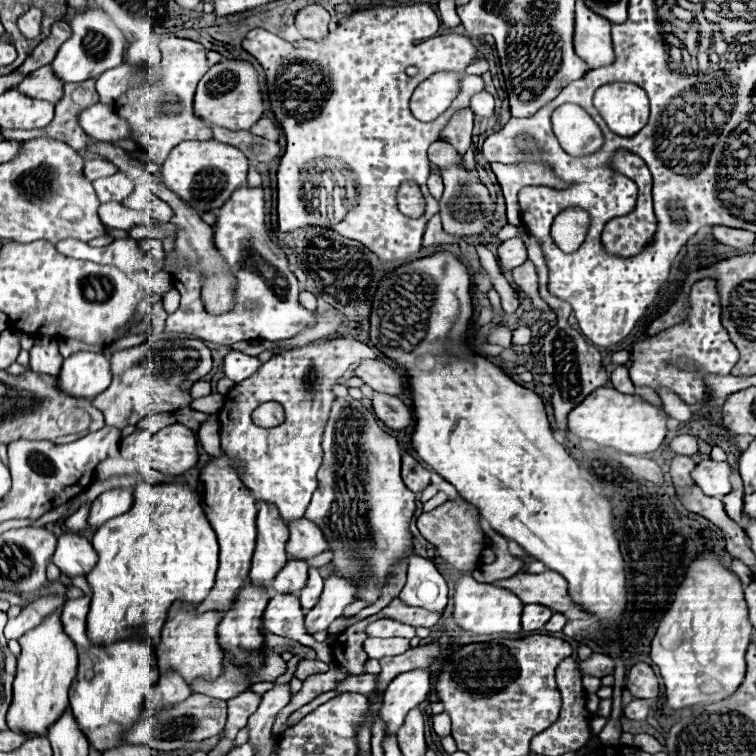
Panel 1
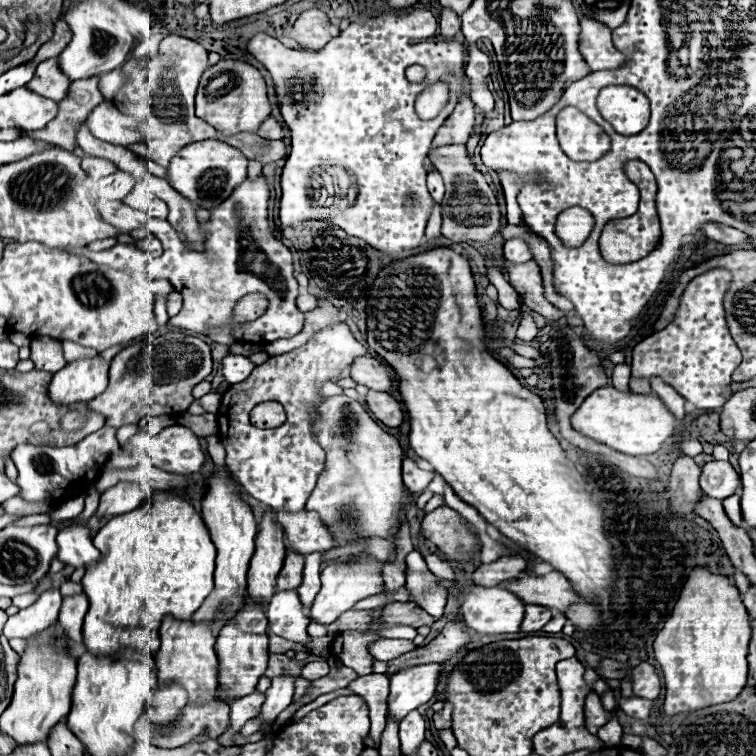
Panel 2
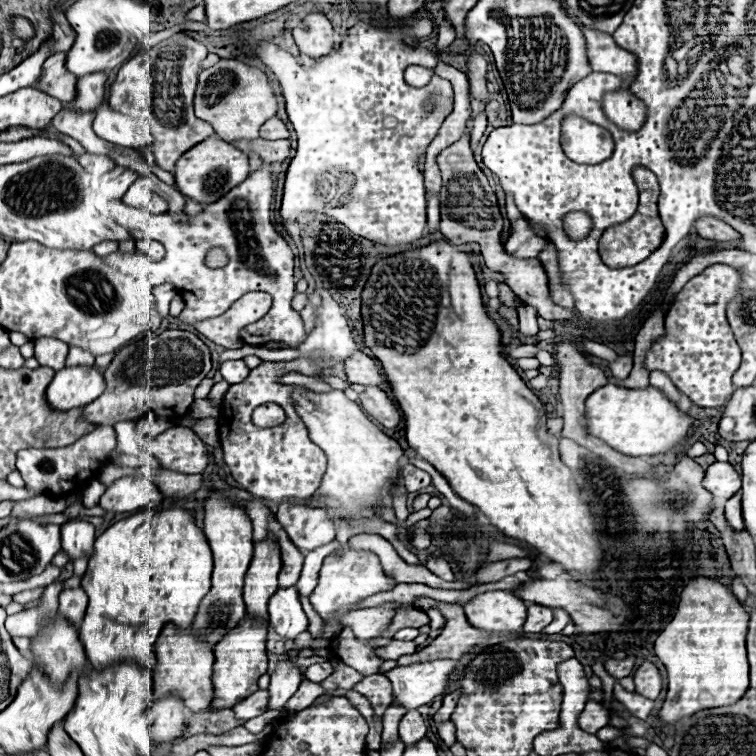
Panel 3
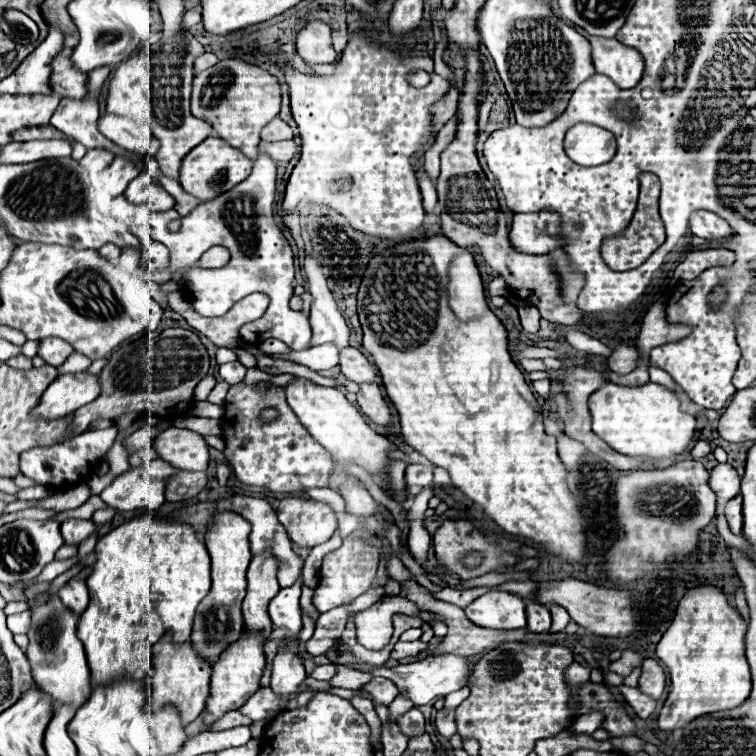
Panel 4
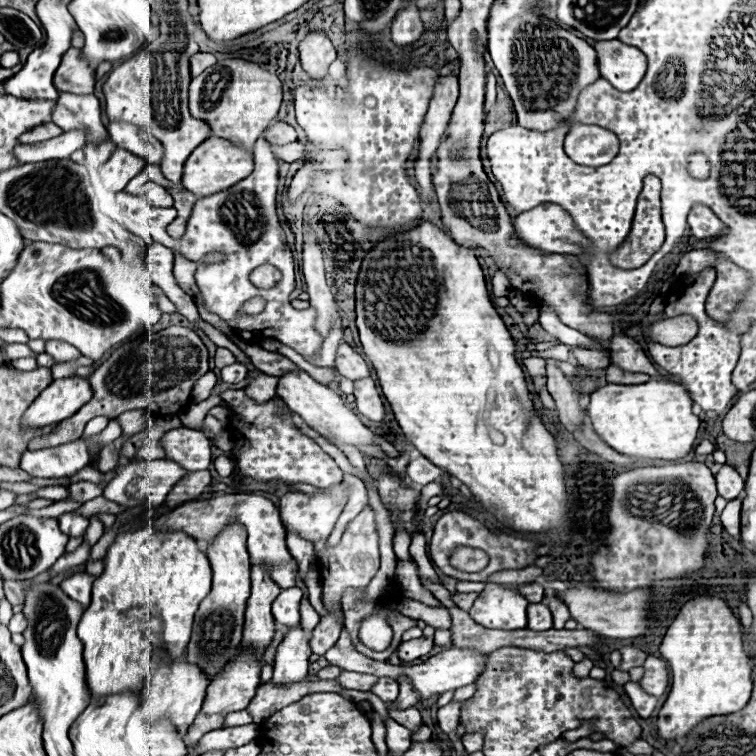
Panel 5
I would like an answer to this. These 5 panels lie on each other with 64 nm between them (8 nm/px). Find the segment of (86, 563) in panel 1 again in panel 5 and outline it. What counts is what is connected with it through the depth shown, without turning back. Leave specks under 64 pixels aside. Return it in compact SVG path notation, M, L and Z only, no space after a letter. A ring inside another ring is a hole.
M64 512L58 516L60 522L60 530L66 532L68 536L84 536L86 528L88 528L88 518L76 514L76 512Z

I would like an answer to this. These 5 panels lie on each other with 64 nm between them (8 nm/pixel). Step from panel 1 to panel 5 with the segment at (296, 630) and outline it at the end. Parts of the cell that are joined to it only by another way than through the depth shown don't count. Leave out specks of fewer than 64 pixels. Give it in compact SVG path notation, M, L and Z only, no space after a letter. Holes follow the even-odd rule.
M298 586L282 590L282 594L272 604L274 620L288 628L300 624L300 600L302 600L302 590Z

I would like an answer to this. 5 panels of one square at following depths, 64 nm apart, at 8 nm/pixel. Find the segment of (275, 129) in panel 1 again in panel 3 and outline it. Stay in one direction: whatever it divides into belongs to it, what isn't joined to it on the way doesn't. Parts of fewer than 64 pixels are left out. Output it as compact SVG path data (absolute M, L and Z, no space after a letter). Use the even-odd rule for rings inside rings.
M270 118L262 128L260 128L260 138L264 140L278 140L278 138L290 138L290 130L280 118Z

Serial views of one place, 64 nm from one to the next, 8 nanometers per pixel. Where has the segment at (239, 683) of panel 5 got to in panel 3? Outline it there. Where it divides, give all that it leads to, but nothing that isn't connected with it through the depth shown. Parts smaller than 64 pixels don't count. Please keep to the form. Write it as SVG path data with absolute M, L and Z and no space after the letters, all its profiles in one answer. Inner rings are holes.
M244 618L236 628L232 628L222 642L218 642L214 654L216 654L216 664L214 664L214 674L212 674L212 684L214 684L214 698L210 708L234 708L240 700L248 698L258 690L258 678L266 674L268 668L268 658L266 658L266 632L268 624L262 620L252 620Z

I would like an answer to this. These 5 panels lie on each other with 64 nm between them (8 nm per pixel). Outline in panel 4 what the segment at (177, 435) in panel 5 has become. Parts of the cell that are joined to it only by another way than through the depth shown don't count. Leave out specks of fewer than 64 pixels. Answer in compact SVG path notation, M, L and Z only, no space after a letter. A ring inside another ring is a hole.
M168 428L156 440L154 448L162 460L174 468L188 472L204 472L208 468L208 444L204 436L186 428Z

